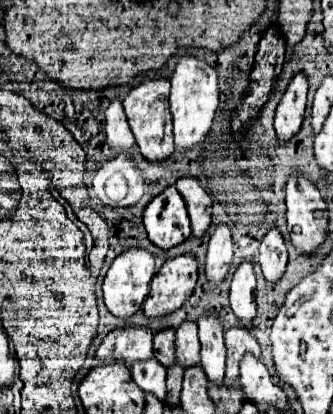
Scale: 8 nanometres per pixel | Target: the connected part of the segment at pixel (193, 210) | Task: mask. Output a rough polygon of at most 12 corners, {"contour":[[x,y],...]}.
{"contour":[[198,179],[176,183],[190,221],[192,237],[212,225],[212,199]]}

